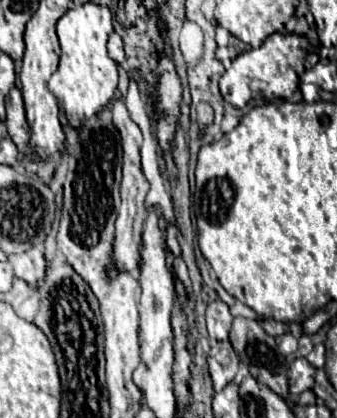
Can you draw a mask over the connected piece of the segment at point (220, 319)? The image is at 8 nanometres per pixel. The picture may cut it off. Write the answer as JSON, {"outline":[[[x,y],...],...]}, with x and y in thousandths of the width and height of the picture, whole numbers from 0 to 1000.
{"outline":[[[662,720],[620,725],[620,734],[614,734],[620,806],[644,811],[644,816],[674,816],[685,778],[691,778],[691,754],[685,754],[680,734]]]}

